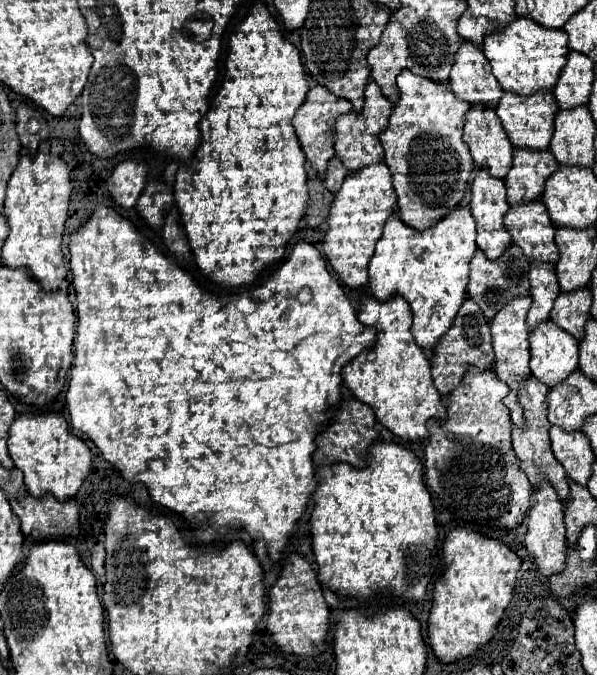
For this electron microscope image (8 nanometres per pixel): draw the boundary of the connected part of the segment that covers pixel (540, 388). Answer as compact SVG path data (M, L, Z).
M529 376L527 382L523 382L521 392L519 392L519 402L525 410L525 428L513 426L513 450L519 460L521 470L527 474L531 486L537 490L543 478L549 480L553 484L553 488L557 490L559 500L565 504L569 498L569 484L567 484L567 476L565 476L563 466L559 466L559 462L555 460L555 456L551 452L551 442L549 442L551 422L547 420L547 402L545 402L547 392L549 392L549 388L543 382L535 380L533 376Z

